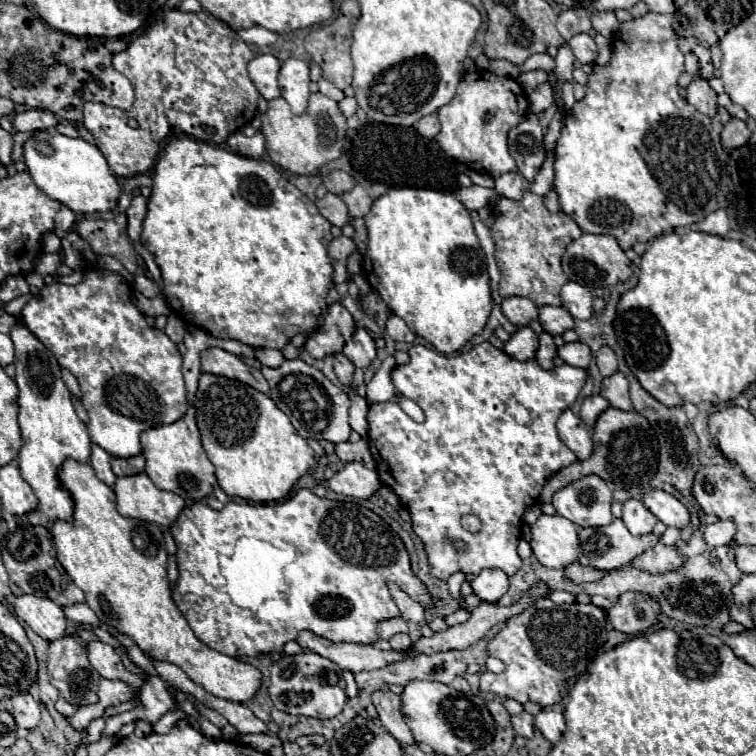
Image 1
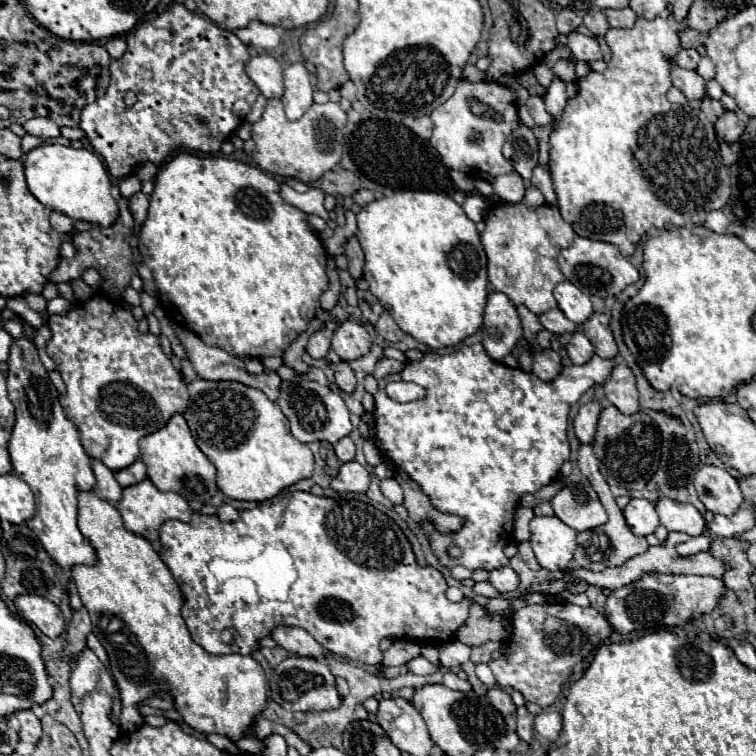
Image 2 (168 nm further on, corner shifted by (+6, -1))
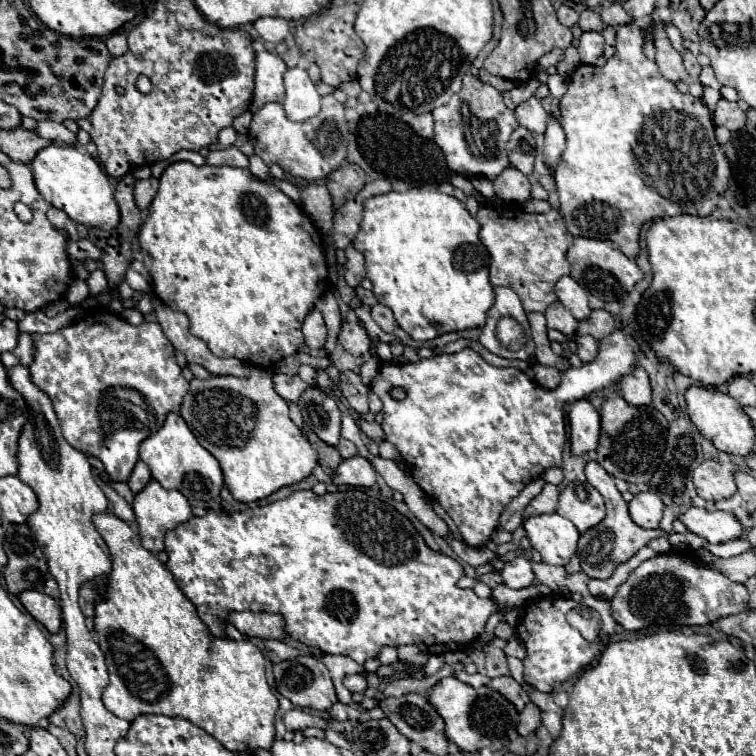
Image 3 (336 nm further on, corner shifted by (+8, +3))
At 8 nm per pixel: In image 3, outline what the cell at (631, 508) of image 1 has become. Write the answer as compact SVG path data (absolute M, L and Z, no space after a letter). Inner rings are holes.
M640 492L628 504L630 516L640 528L658 528L664 512L664 504L658 494L654 492Z

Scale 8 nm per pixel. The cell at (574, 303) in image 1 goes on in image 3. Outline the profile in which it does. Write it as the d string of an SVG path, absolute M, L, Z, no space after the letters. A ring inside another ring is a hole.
M562 276L556 282L556 296L558 300L564 304L564 308L568 308L572 312L572 316L576 320L584 320L590 314L590 306L588 306L588 294L586 290L580 288L580 284L570 278L570 276Z

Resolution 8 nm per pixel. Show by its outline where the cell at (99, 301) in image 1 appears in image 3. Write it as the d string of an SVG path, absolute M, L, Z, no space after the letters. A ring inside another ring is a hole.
M92 312L84 320L60 328L54 334L34 334L34 360L28 366L32 382L50 396L60 420L62 434L70 446L98 458L112 482L128 482L136 462L138 446L164 424L168 412L178 412L188 380L176 364L176 348L152 322L132 326L110 312Z

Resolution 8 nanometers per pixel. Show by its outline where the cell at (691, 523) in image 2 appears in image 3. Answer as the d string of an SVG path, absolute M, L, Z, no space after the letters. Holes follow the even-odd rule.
M688 508L682 516L686 528L710 544L724 544L742 538L744 526L730 512L710 512L704 508Z

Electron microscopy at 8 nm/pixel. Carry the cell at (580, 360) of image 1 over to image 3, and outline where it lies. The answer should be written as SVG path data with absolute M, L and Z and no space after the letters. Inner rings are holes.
M574 336L574 340L578 344L578 356L580 356L580 360L582 362L592 362L596 358L596 354L598 354L598 340L592 338L592 336L584 336L584 338Z

